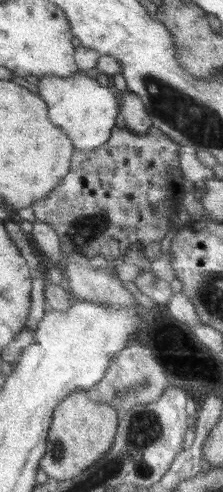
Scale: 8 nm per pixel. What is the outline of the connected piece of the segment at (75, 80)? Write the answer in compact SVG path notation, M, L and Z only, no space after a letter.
M79 71L69 78L55 75L42 77L37 83L36 91L46 99L50 107L51 121L63 127L69 138L73 140L76 149L84 150L87 154L109 140L117 116L117 101L109 87L101 86L95 78Z

